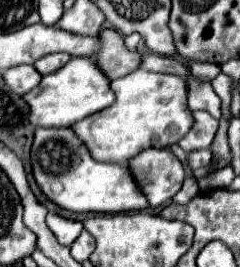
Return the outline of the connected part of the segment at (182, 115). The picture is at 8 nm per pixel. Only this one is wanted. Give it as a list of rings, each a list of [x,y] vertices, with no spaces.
[[[137,69],[121,79],[115,79],[113,89],[117,101],[111,107],[73,125],[75,133],[87,141],[87,149],[91,149],[91,155],[97,161],[127,163],[143,149],[167,149],[193,125],[193,115],[187,105],[187,85],[185,79],[177,75],[159,75]]]

